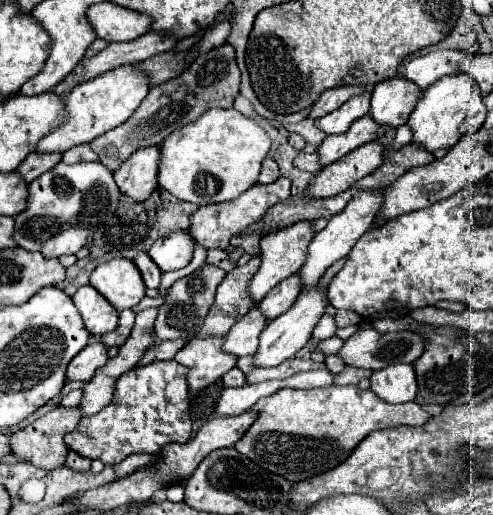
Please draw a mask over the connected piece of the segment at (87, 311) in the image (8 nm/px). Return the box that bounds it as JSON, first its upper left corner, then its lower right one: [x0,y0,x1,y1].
[73,284,119,336]

